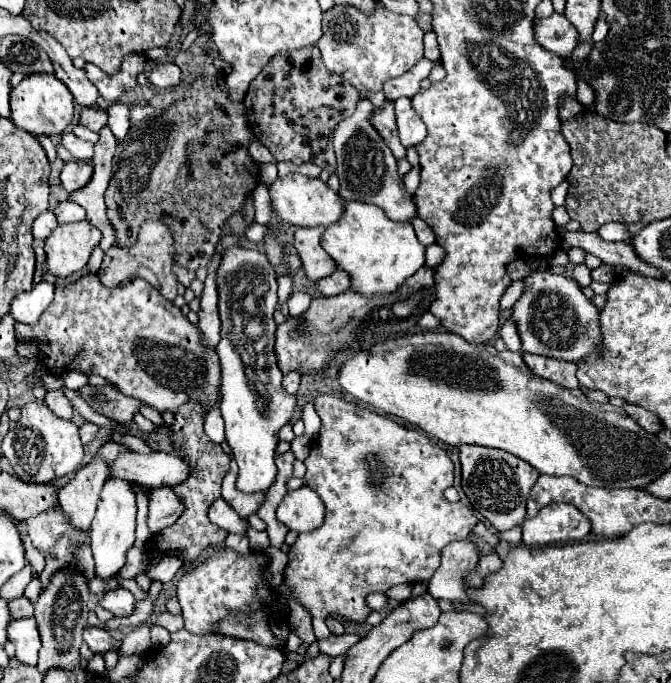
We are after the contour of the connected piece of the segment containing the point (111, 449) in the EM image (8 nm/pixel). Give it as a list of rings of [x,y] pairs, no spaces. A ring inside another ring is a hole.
[[[105,442],[105,444],[101,446],[99,454],[107,460],[107,464],[111,464],[111,462],[117,458],[117,454],[119,454],[119,452],[123,452],[123,450],[127,450],[127,446],[117,444],[117,442]]]

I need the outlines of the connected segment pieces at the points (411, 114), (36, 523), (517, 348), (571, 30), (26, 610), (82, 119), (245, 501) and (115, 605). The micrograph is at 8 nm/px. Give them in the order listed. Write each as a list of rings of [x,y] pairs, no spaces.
[[[409,98],[395,100],[395,114],[397,114],[397,128],[399,138],[405,148],[417,146],[425,138],[425,124],[419,114],[413,110]]]
[[[55,508],[55,512],[43,512],[43,516],[33,516],[31,520],[27,520],[27,532],[33,540],[33,546],[45,556],[45,570],[39,574],[43,588],[47,586],[47,576],[51,576],[55,568],[63,568],[67,560],[79,560],[79,564],[83,564],[83,572],[87,572],[87,580],[95,578],[95,564],[91,564],[91,548],[87,548],[89,530],[83,532],[83,536],[75,536],[75,540],[71,540],[71,532],[67,532],[67,516],[63,516],[59,508]]]
[[[507,320],[501,328],[501,338],[503,342],[507,344],[507,350],[513,350],[513,352],[521,352],[521,340],[519,340],[519,332],[515,328],[515,320]]]
[[[555,12],[553,16],[535,22],[535,40],[549,52],[569,58],[579,42],[579,34],[575,34],[575,26],[563,14]]]
[[[21,596],[21,598],[9,602],[9,612],[11,612],[11,618],[15,618],[15,620],[29,618],[29,616],[33,616],[33,604]]]
[[[85,108],[79,112],[77,124],[83,124],[95,132],[99,132],[107,124],[107,112],[105,110],[95,110],[95,108]]]
[[[231,459],[229,466],[229,474],[227,474],[225,480],[223,480],[221,496],[233,504],[233,508],[239,512],[240,516],[248,518],[251,514],[258,511],[265,500],[266,494],[263,494],[262,492],[255,494],[237,492],[237,490],[235,490],[235,480],[239,469],[234,459]]]
[[[115,588],[103,594],[103,598],[99,600],[99,606],[109,610],[113,616],[129,616],[133,612],[133,604],[135,598],[127,588]]]

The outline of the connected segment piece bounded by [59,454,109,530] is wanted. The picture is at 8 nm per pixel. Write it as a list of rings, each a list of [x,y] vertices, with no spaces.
[[[95,454],[83,468],[79,468],[69,484],[59,490],[59,504],[75,528],[87,530],[97,510],[99,492],[109,478],[109,468]]]

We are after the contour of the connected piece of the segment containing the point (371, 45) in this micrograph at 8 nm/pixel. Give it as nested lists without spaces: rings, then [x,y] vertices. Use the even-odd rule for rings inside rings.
[[[383,4],[377,6],[373,16],[365,16],[355,8],[335,6],[323,14],[323,36],[317,46],[331,72],[341,74],[361,94],[365,88],[377,92],[387,80],[403,76],[423,58],[423,30],[415,18],[389,12]]]

